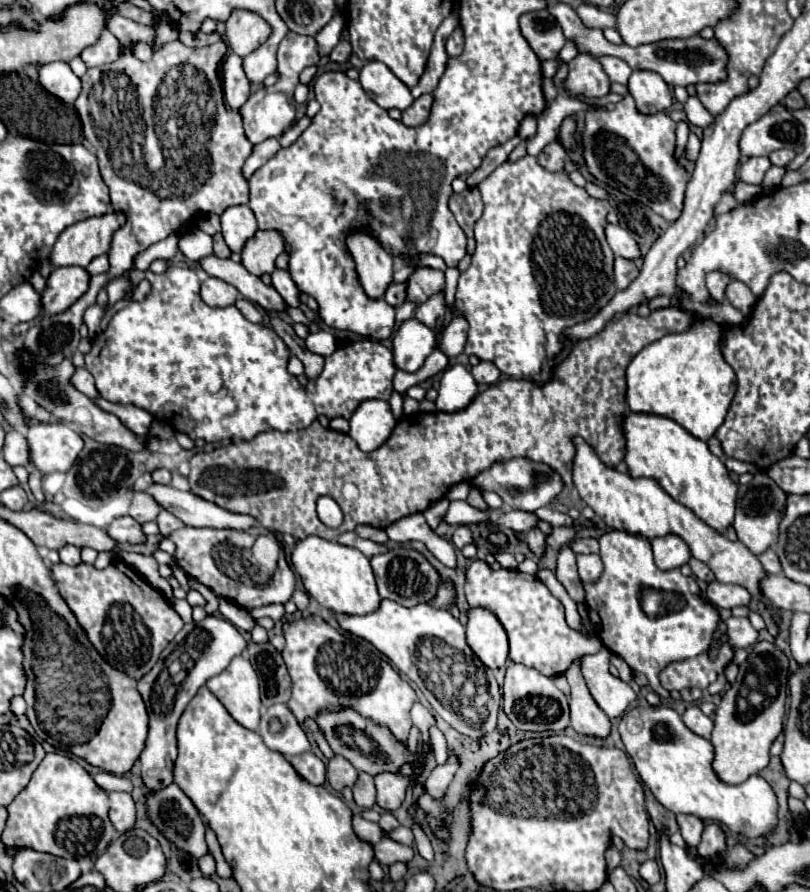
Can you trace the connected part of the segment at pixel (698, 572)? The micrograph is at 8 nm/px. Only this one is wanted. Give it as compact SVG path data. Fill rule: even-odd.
M691 557L691 561L689 561L689 567L691 567L691 571L693 571L693 575L697 577L697 579L701 579L701 581L707 581L707 583L711 583L711 581L715 581L715 575L713 575L713 571L703 563L703 561L699 561L699 559L695 559L695 557Z

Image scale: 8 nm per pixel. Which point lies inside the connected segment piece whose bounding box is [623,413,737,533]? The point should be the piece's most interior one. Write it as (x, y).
(657, 447)

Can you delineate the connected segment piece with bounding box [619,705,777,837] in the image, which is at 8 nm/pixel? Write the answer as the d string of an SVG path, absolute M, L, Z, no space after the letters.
M663 705L635 707L621 717L619 735L639 777L651 789L655 799L669 811L689 813L703 821L719 821L745 837L767 835L775 827L777 797L769 783L759 775L753 775L741 785L721 783L711 767L711 743L687 729L675 709Z

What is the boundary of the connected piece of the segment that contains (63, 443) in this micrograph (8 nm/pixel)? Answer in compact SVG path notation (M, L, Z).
M37 423L29 427L27 441L35 467L29 475L29 487L35 499L43 503L41 477L51 471L69 471L83 449L83 439L67 423Z

